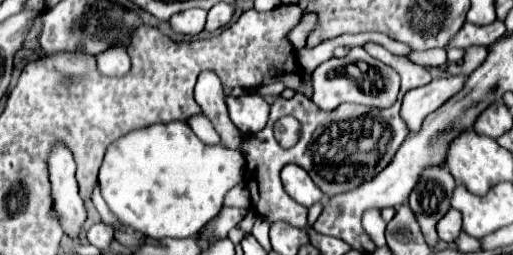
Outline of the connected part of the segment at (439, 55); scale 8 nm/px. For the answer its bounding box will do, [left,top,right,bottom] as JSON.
[409,49,447,67]

